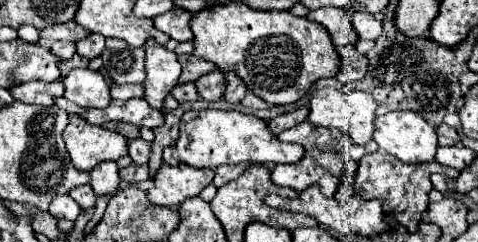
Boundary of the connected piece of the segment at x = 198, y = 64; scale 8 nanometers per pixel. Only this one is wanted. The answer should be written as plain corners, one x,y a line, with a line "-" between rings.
181,55
179,63
183,67
183,73
181,73
177,83
195,83
201,75
205,75
209,71
215,71
213,63
207,63
203,59
195,57
195,55

